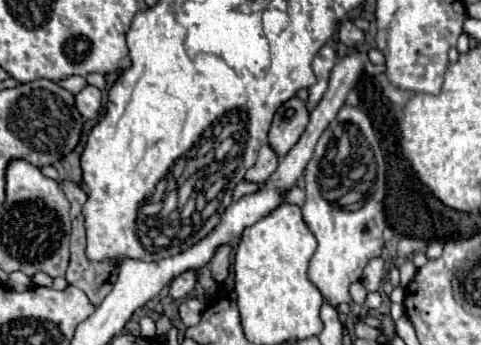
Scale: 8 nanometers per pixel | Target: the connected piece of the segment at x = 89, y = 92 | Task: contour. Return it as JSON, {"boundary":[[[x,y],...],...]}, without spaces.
{"boundary":[[[93,85],[83,87],[77,95],[75,95],[75,107],[79,107],[79,113],[87,119],[93,119],[99,113],[101,107],[101,91]]]}

